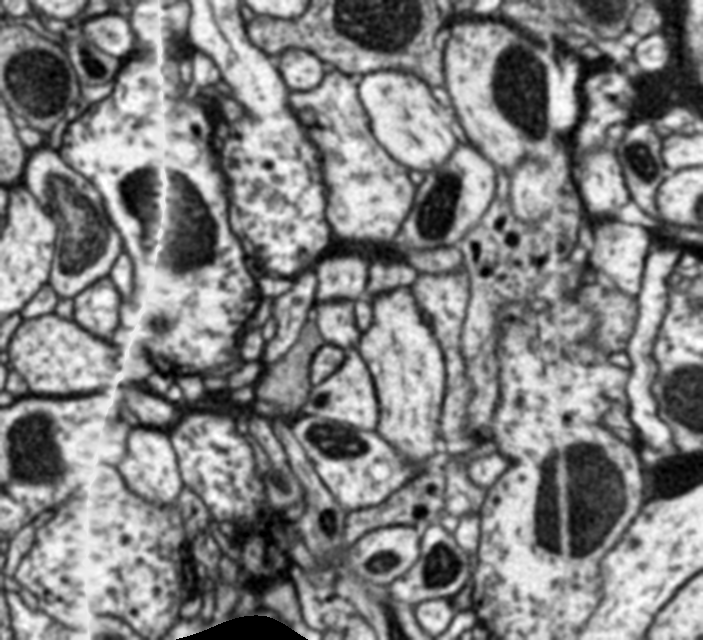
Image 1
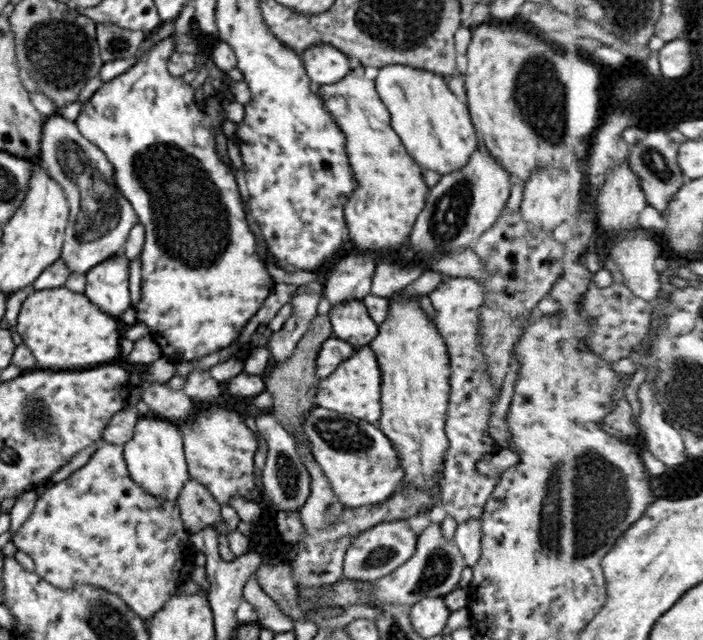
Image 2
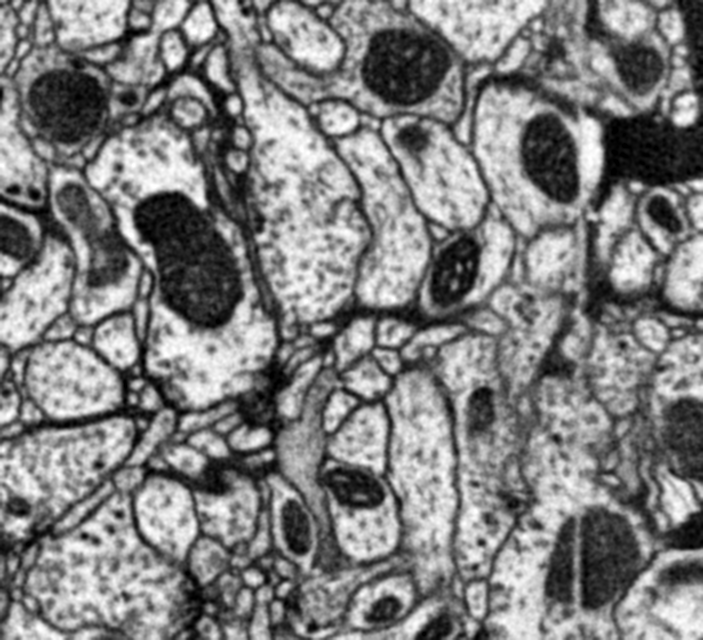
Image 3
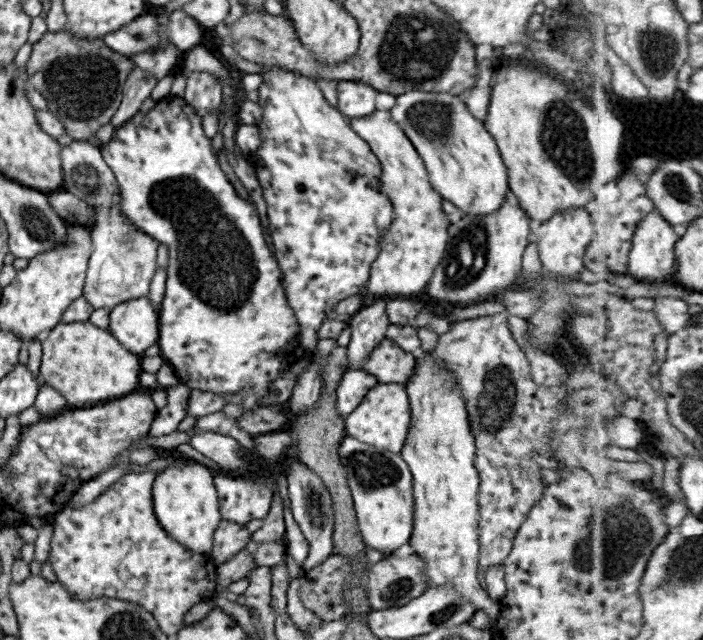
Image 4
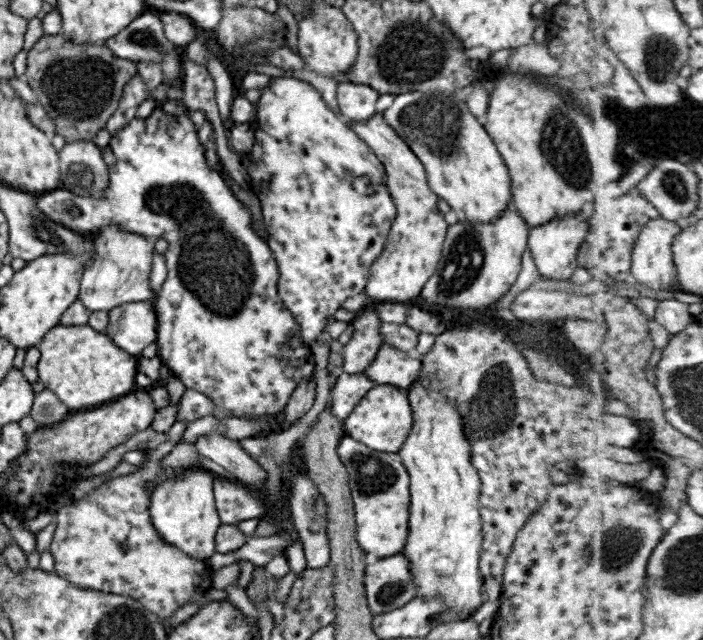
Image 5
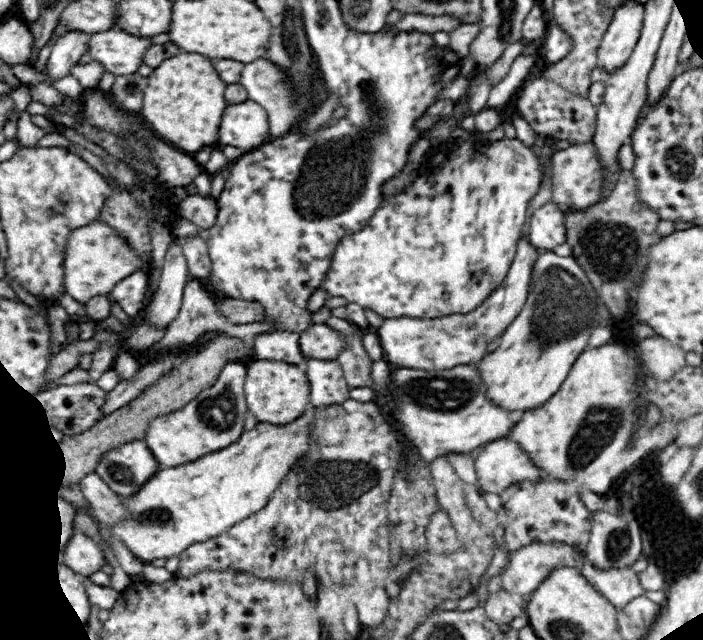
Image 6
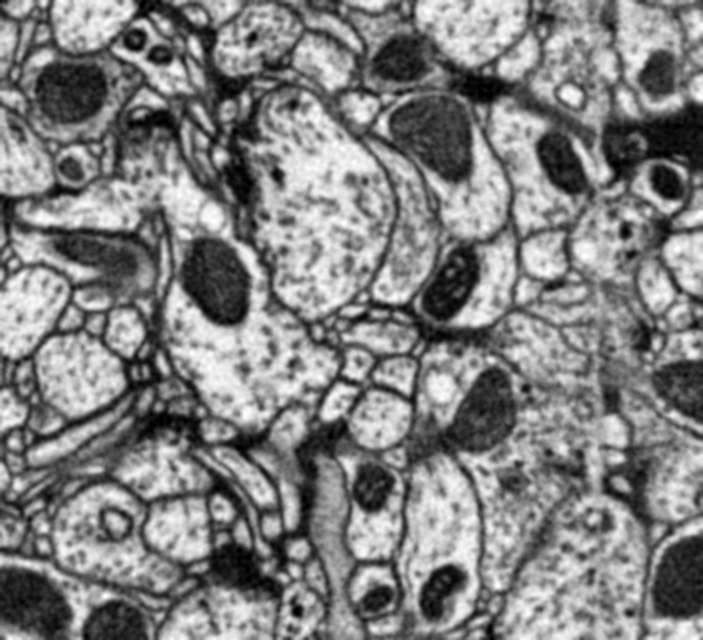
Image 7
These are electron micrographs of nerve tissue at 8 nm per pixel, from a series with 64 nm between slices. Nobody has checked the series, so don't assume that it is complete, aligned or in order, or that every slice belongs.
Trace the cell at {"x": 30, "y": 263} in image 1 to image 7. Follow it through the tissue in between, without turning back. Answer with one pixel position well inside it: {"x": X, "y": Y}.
{"x": 14, "y": 319}

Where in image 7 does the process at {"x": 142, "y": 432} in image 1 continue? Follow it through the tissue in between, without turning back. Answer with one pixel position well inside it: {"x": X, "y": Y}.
{"x": 179, "y": 529}

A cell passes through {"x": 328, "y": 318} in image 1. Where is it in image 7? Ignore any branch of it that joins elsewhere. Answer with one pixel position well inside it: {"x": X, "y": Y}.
{"x": 397, "y": 374}

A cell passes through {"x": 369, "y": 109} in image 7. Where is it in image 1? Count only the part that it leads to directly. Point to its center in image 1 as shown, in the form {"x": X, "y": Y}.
{"x": 300, "y": 71}

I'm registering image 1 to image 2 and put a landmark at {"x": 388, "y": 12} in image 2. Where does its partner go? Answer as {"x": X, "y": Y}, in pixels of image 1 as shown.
{"x": 364, "y": 19}

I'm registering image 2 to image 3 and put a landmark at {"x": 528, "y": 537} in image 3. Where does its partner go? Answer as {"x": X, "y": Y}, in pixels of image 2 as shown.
{"x": 518, "y": 486}

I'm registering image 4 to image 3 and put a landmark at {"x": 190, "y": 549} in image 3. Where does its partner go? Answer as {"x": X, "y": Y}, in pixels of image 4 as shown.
{"x": 210, "y": 528}

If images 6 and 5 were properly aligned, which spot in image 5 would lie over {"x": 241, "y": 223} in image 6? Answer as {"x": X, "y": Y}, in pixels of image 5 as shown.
{"x": 215, "y": 375}

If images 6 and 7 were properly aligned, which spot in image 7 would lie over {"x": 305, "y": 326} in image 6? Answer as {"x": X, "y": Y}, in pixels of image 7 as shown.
{"x": 336, "y": 364}

